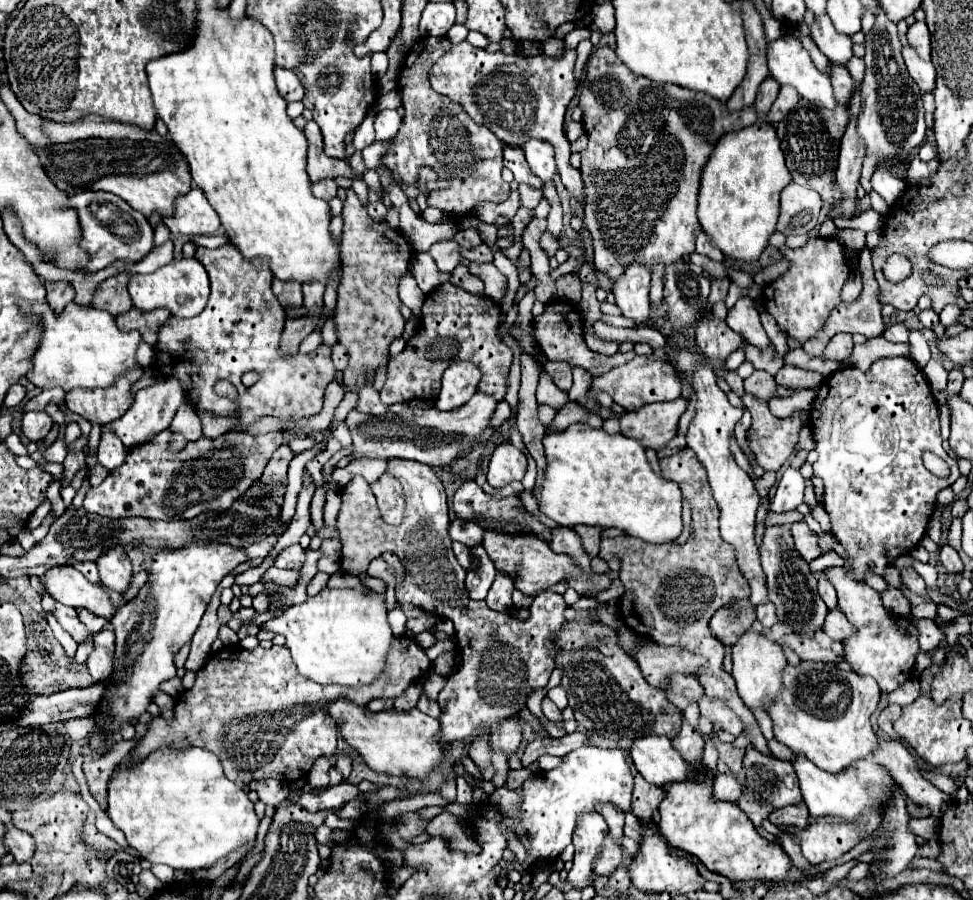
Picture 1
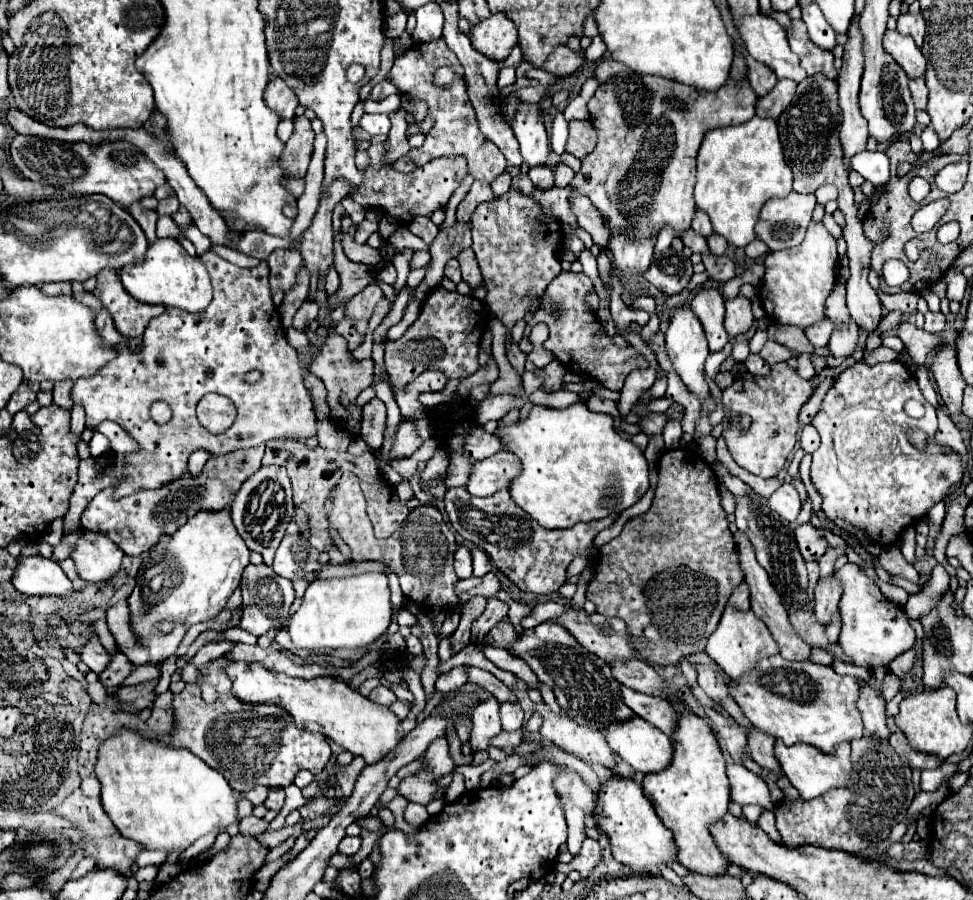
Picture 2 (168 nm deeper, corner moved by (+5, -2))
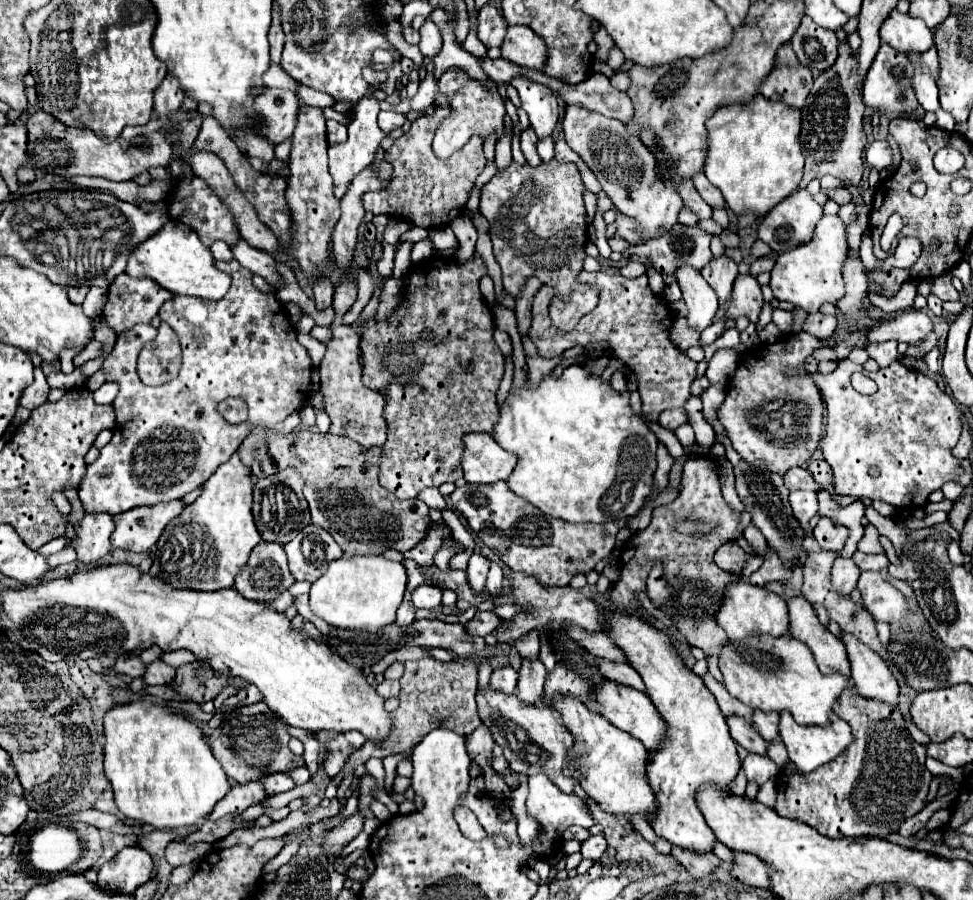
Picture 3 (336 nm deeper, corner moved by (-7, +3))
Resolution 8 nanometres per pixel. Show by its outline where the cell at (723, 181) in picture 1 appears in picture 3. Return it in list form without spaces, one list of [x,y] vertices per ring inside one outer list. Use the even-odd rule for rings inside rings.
[[[757,96],[755,102],[747,106],[727,106],[717,110],[707,120],[709,130],[709,154],[705,164],[707,180],[717,186],[727,202],[727,206],[739,216],[751,212],[757,220],[763,218],[777,202],[787,198],[797,190],[803,178],[803,154],[799,146],[799,130],[801,130],[801,112],[797,108],[785,106],[783,102],[769,102],[763,96]]]

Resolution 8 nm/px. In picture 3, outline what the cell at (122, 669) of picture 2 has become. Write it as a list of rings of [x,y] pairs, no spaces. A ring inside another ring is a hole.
[[[155,660],[145,666],[145,674],[141,678],[145,684],[167,684],[173,680],[173,674],[175,674],[175,668],[167,666],[161,660]]]

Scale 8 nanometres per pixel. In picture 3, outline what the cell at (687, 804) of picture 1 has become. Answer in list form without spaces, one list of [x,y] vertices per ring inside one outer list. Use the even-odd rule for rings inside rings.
[[[607,614],[607,618],[611,626],[609,636],[625,652],[629,664],[641,674],[647,686],[647,696],[667,722],[669,738],[655,754],[649,756],[651,762],[647,764],[647,778],[661,808],[651,820],[651,826],[657,836],[665,838],[673,846],[693,850],[697,854],[713,852],[717,838],[697,806],[697,790],[703,784],[711,784],[721,792],[731,792],[731,784],[741,768],[741,762],[727,722],[703,680],[685,668],[667,634],[651,628],[637,616]]]

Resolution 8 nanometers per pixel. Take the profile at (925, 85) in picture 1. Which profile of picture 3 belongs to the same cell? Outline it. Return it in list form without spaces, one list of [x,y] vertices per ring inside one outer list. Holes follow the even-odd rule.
[[[893,10],[893,14],[889,14],[889,18],[883,22],[881,40],[907,56],[923,54],[935,44],[933,32],[923,20],[911,18],[909,14],[901,14],[897,10]]]

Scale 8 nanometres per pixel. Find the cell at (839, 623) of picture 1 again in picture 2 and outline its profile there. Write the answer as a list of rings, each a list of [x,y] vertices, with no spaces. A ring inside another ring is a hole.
[[[835,573],[817,581],[817,585],[815,585],[815,601],[813,603],[815,603],[815,615],[817,615],[817,619],[821,623],[829,625],[831,617],[835,615],[841,593],[843,593],[841,589],[843,589],[843,585],[835,577]]]

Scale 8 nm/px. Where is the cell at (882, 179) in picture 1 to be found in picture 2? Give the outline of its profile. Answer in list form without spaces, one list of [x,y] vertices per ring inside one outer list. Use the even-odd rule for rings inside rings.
[[[861,151],[851,157],[851,169],[861,173],[875,187],[889,181],[889,157],[883,151]]]

